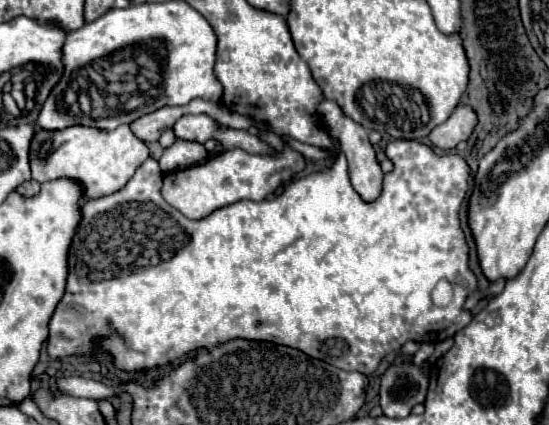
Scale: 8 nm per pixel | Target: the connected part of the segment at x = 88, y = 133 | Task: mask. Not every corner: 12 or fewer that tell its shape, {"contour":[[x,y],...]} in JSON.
{"contour":[[120,125],[36,127],[32,179],[120,191],[148,147]]}

